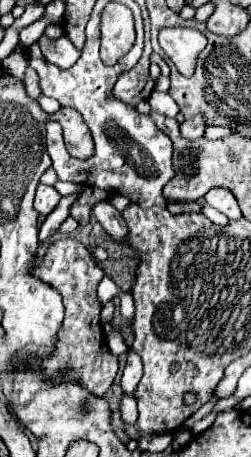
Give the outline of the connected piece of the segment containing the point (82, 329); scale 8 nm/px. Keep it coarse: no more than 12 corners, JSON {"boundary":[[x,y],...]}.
{"boundary":[[74,238],[56,240],[34,274],[66,316],[52,376],[102,396],[118,372],[102,334],[104,270]]}

